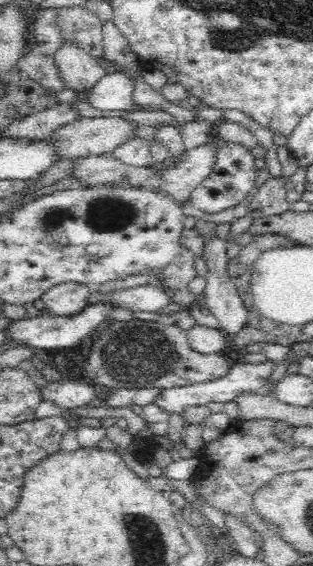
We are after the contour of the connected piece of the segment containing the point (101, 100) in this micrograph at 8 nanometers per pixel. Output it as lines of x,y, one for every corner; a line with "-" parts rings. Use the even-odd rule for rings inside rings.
117,71
106,73
85,91
68,88
56,92
56,99
58,103
74,103
77,100
88,102
90,106
102,111
131,110
129,108
134,106
134,86
136,83
128,73

